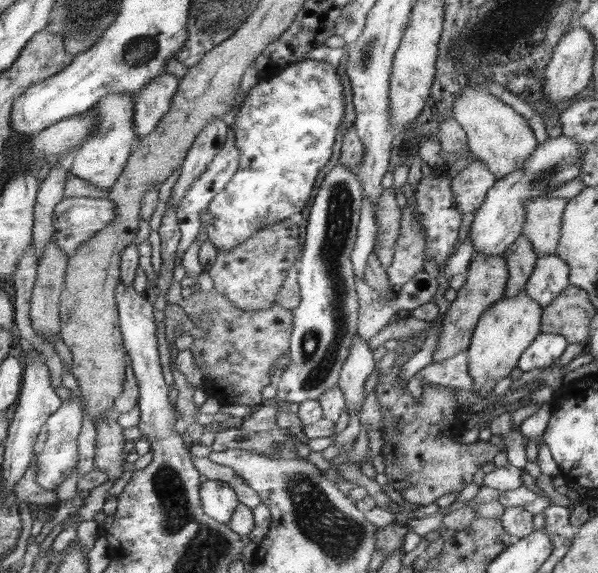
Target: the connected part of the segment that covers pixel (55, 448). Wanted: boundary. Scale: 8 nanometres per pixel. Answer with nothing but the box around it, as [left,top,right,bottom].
[36,392,82,492]

